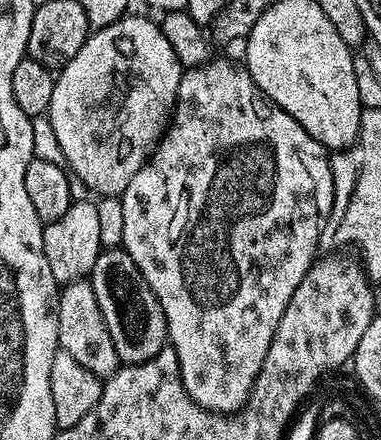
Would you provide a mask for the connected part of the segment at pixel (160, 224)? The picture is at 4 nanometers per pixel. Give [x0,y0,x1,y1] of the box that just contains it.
[121,59,334,413]

